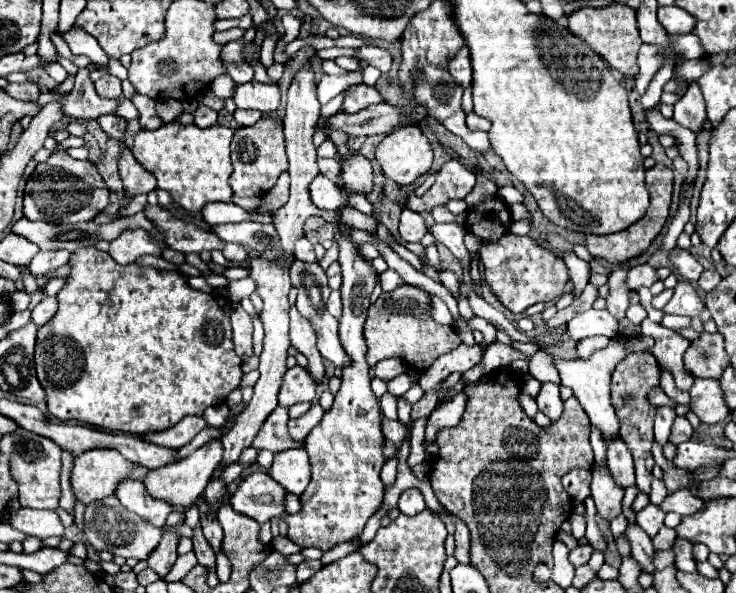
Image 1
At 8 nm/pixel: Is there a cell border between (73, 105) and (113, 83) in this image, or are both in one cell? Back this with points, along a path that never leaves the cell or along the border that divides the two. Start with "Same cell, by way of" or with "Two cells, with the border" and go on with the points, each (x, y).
Two cells, with the border (94, 84), (96, 94), (98, 94), (100, 98), (119, 99)

